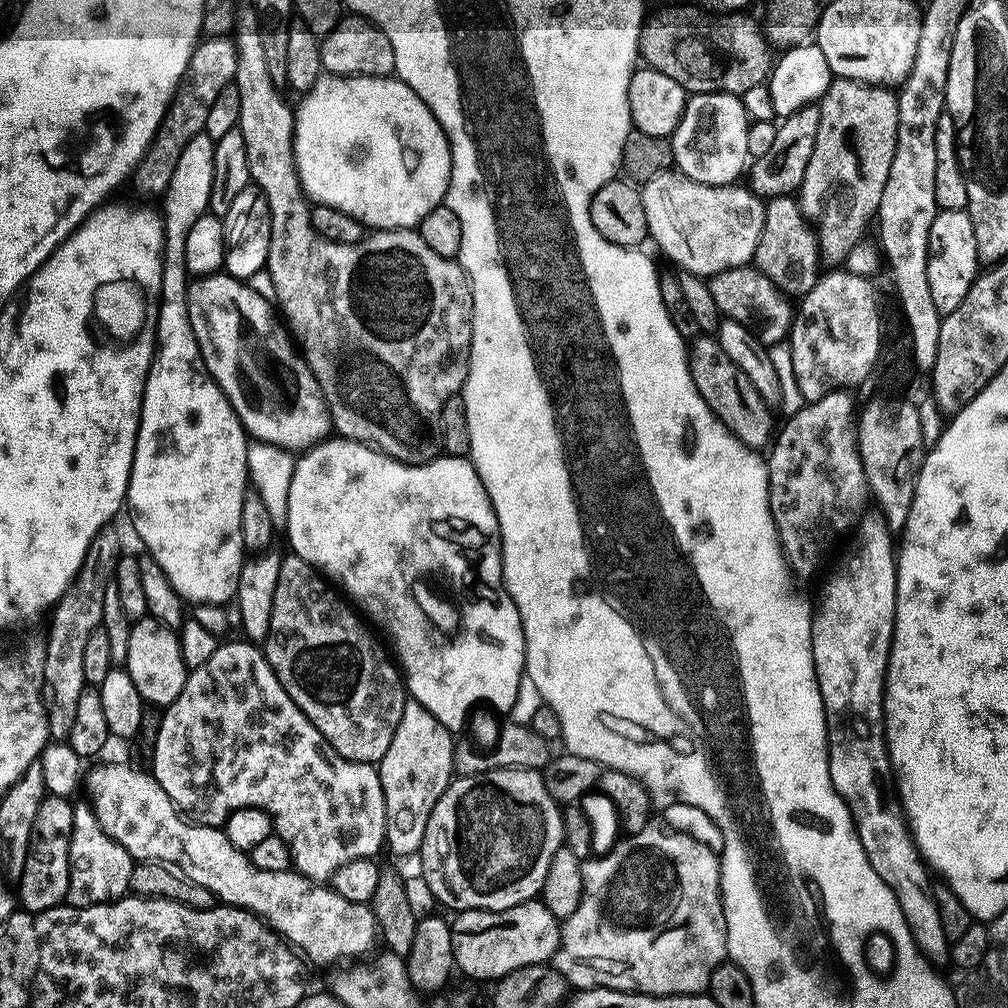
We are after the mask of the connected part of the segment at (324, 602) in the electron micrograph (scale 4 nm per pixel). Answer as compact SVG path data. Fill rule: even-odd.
M288 554L281 559L270 630L262 642L264 659L282 690L323 734L325 744L338 750L342 758L375 765L401 717L406 684L401 669L390 656L388 661L383 646L356 617L357 609L339 591L331 590L336 591L302 558Z

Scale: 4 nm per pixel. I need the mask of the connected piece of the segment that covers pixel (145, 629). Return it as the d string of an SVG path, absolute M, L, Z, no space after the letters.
M140 618L133 624L136 625L129 630L128 641L124 644L122 667L140 692L141 701L149 705L152 703L167 706L184 685L186 675L175 633L167 624L161 624L160 621L151 618Z

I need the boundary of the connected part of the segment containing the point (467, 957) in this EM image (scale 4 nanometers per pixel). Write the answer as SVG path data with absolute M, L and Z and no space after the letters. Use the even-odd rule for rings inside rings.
M539 899L527 900L524 904L510 906L506 910L491 912L481 908L466 908L455 913L456 921L451 921L452 959L455 967L460 968L472 980L489 980L495 982L500 977L525 968L531 964L544 964L551 961L556 946L560 943L560 924L550 910L544 908Z

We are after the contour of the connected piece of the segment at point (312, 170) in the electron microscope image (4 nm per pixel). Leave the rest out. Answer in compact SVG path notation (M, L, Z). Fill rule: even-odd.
M324 74L313 82L312 87L305 91L300 98L300 105L295 105L294 108L294 135L292 138L294 165L302 192L313 205L325 204L331 208L342 210L372 230L391 230L394 228L415 229L422 222L422 218L426 218L426 214L430 214L430 210L445 203L452 173L452 155L448 139L442 126L434 118L432 111L426 106L426 102L422 102L422 98L418 98L418 94L414 94L414 90L410 90L410 86L406 86L398 78L386 76Z

